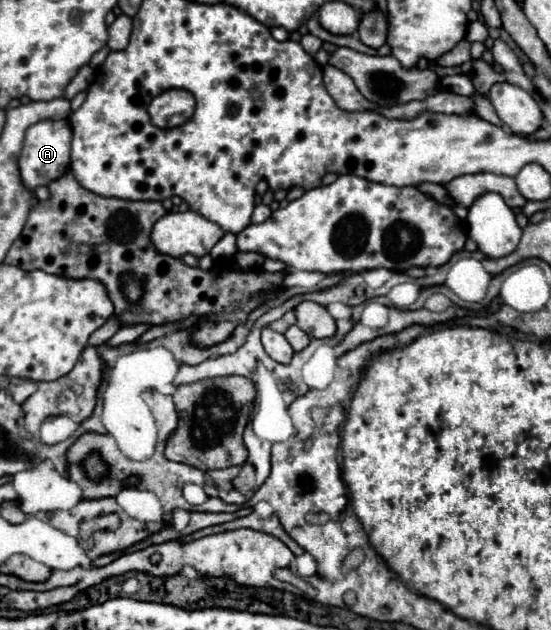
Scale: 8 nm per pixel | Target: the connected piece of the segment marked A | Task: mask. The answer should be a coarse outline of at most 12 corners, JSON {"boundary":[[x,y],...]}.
{"boundary":[[41,120],[25,134],[19,158],[31,190],[69,168],[71,126]]}

